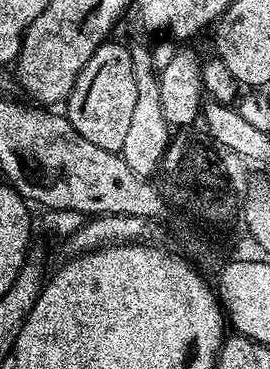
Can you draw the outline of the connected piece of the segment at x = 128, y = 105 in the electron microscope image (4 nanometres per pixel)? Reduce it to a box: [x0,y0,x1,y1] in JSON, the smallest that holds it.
[64,39,136,154]

